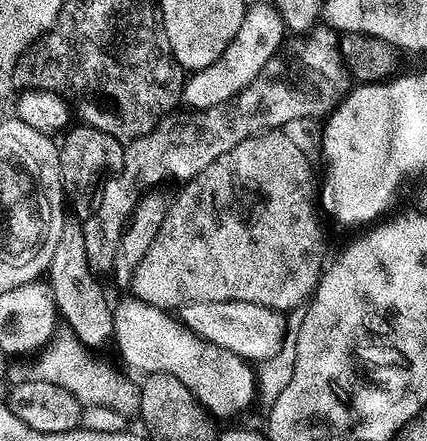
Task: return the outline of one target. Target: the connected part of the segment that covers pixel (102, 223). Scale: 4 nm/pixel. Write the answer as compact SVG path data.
M330 26L322 27L288 35L277 55L265 62L265 70L261 70L259 77L231 100L202 110L176 110L164 116L149 134L124 147L121 170L105 181L90 216L82 221L85 252L96 273L110 273L114 269L117 246L131 211L140 196L162 185L159 183L163 178L175 178L178 182L191 180L209 162L217 162L221 154L233 150L237 142L245 142L245 138L258 136L260 132L282 129L287 126L283 124L294 120L326 117L347 97L353 87L353 77L343 60L340 33Z

